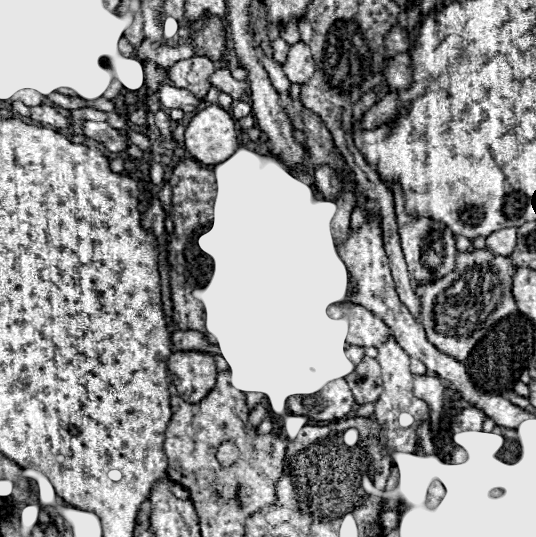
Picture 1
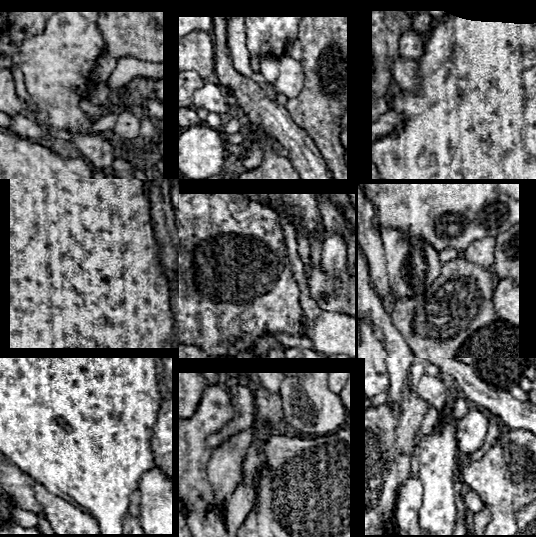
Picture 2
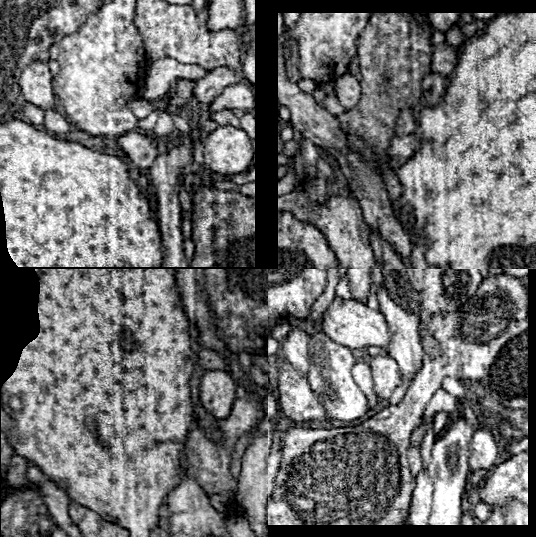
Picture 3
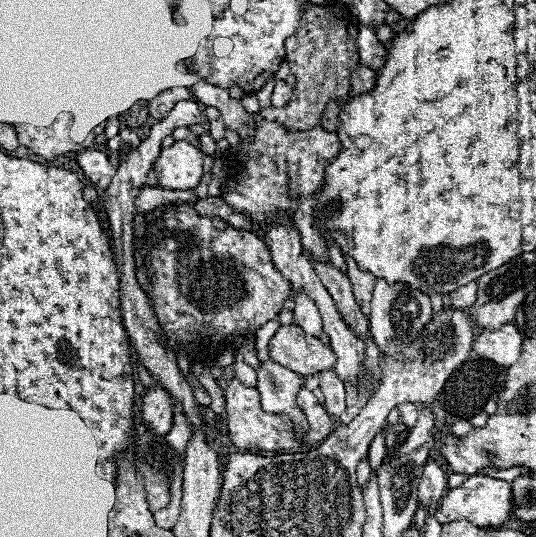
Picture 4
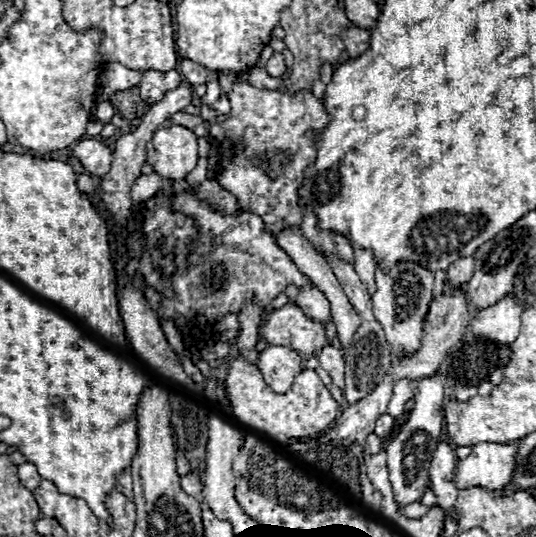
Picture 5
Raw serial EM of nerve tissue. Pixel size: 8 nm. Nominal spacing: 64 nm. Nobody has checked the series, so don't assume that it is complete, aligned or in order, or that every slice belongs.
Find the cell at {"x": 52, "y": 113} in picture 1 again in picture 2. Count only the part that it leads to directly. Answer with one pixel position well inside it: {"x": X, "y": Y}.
{"x": 21, "y": 125}

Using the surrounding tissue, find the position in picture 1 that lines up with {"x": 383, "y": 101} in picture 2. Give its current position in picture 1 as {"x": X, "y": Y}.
{"x": 369, "y": 91}

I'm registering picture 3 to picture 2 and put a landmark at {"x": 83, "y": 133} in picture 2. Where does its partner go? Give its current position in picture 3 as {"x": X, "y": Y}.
{"x": 120, "y": 132}

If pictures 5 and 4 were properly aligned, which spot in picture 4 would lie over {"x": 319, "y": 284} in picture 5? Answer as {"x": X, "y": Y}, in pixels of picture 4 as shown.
{"x": 316, "y": 308}

